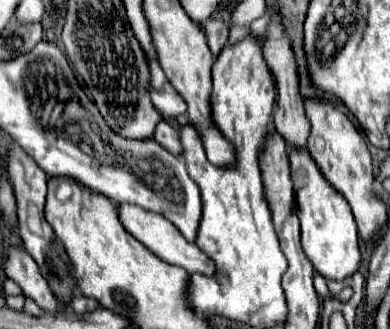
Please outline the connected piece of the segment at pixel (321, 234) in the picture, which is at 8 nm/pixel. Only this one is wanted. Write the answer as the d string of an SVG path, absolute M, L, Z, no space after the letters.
M307 150L289 152L291 176L295 184L295 200L297 200L297 216L301 220L301 246L307 258L311 260L317 274L327 280L345 280L355 274L361 266L361 250L357 242L357 224L347 200L331 188L331 184L323 178L317 164L311 160Z

